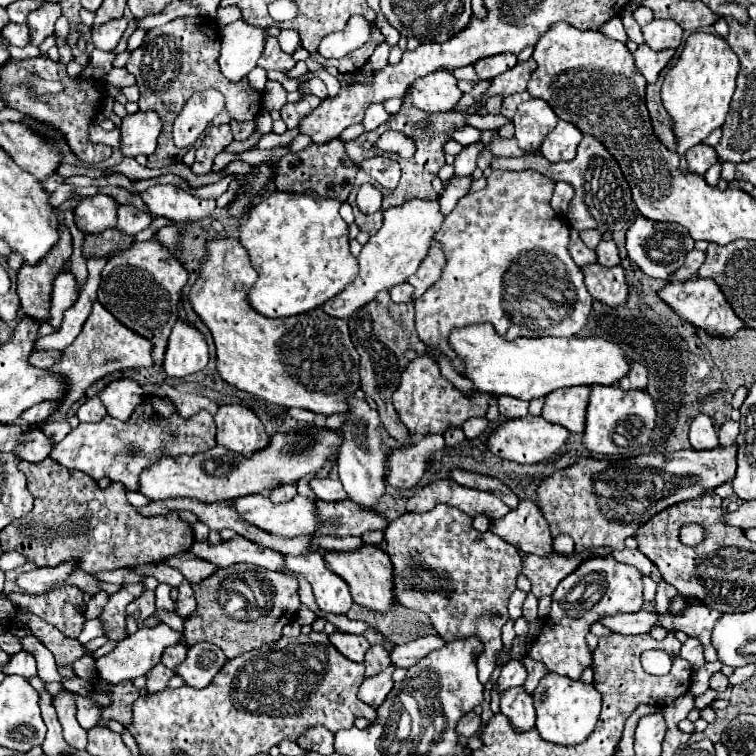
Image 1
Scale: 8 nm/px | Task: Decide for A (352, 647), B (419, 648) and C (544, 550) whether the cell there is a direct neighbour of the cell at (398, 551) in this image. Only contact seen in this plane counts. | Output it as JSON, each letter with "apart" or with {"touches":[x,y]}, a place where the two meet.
{"A":"apart","B":{"touches":[442,637]},"C":{"touches":[506,541]}}

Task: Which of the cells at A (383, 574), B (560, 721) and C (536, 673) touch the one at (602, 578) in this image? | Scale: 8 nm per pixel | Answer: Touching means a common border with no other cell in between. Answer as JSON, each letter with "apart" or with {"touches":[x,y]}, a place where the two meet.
{"A":"apart","B":{"touches":[563,674]},"C":{"touches":[539,660]}}

